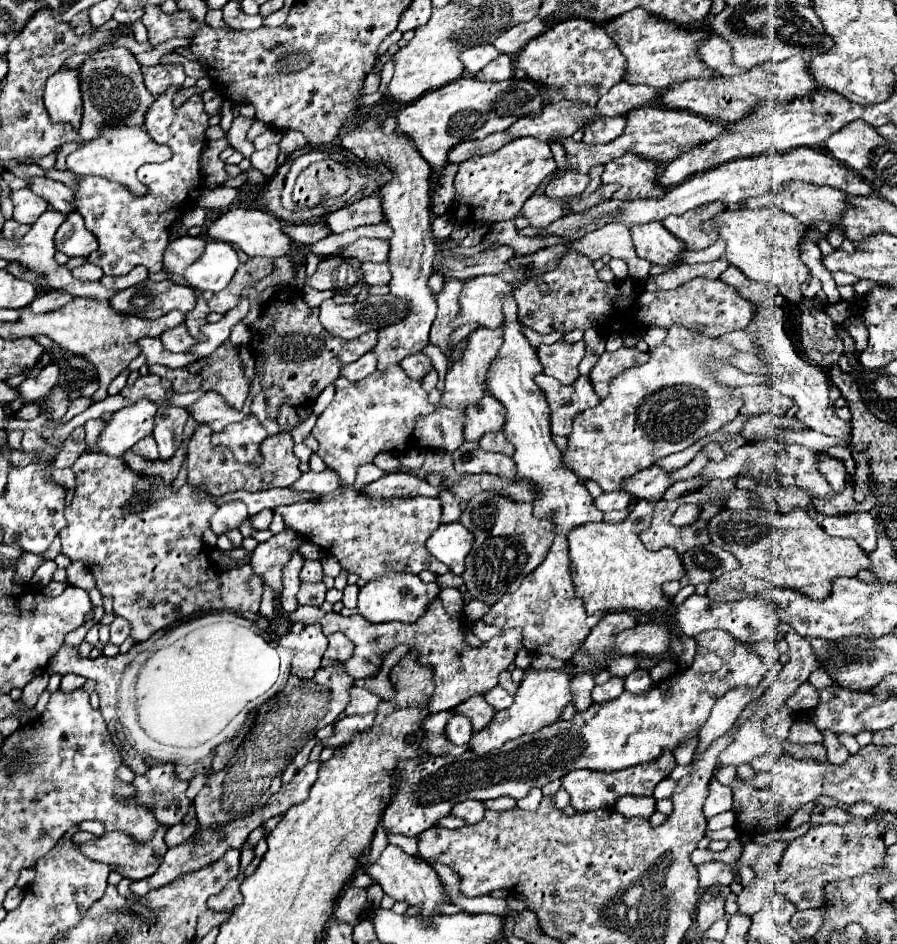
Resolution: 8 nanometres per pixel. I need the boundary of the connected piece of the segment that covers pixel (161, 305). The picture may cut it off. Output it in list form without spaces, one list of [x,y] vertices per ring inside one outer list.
[[[144,280],[142,284],[116,292],[110,298],[110,306],[116,312],[140,318],[160,318],[172,310],[186,314],[194,308],[194,290],[188,286],[178,286],[172,280]]]

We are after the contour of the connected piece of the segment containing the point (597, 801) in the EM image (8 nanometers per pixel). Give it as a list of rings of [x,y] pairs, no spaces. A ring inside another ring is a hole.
[[[670,750],[662,752],[662,756],[658,756],[658,760],[652,760],[650,764],[638,764],[634,768],[626,768],[622,771],[604,772],[593,771],[588,769],[572,770],[570,776],[562,778],[562,788],[570,794],[570,806],[576,808],[578,812],[586,812],[586,810],[598,810],[598,808],[612,808],[616,804],[618,798],[626,796],[626,794],[634,794],[634,796],[652,796],[654,788],[660,780],[668,778],[670,772],[676,768],[676,760],[672,756]]]

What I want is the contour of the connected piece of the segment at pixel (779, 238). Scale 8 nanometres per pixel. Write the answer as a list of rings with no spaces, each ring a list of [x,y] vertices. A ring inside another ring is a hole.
[[[770,206],[758,210],[726,210],[722,216],[716,216],[706,224],[706,230],[718,228],[722,240],[726,240],[724,258],[730,260],[732,266],[740,268],[748,278],[758,282],[768,282],[778,288],[778,292],[792,304],[800,306],[804,296],[800,286],[808,278],[808,268],[800,260],[800,242],[808,230],[800,220],[794,220],[788,212]]]

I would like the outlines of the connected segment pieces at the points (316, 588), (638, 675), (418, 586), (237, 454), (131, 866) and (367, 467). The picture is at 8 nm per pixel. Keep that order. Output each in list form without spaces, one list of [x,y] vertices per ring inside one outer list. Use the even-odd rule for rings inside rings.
[[[302,582],[300,592],[298,592],[298,604],[310,604],[310,606],[320,606],[326,596],[326,586],[324,584],[306,584]]]
[[[640,668],[634,670],[630,676],[626,676],[624,682],[626,682],[624,688],[628,692],[632,692],[632,694],[642,694],[642,692],[646,692],[646,690],[650,690],[654,686],[648,670],[640,670]]]
[[[398,574],[398,576],[382,576],[378,580],[370,580],[358,594],[358,614],[362,614],[370,622],[414,622],[418,620],[430,602],[440,594],[440,586],[436,582],[424,584],[414,574]]]
[[[256,416],[226,426],[222,432],[212,434],[212,446],[226,446],[240,464],[262,464],[260,444],[270,434],[264,430]]]
[[[160,826],[158,832],[152,836],[152,840],[148,842],[138,842],[134,840],[130,834],[126,832],[106,832],[102,838],[94,840],[94,842],[86,842],[82,844],[82,852],[86,854],[86,858],[90,860],[102,860],[106,862],[108,866],[118,866],[118,872],[124,876],[124,878],[130,878],[130,880],[142,880],[142,878],[148,878],[152,876],[158,866],[162,864],[162,858],[168,850],[166,842],[164,842],[164,836],[166,836],[166,830],[168,826]]]
[[[362,464],[362,466],[358,468],[358,472],[356,472],[354,488],[358,490],[358,488],[362,488],[362,486],[366,486],[366,484],[370,484],[370,482],[378,480],[380,476],[386,476],[386,474],[390,474],[390,472],[380,470],[376,464]]]

